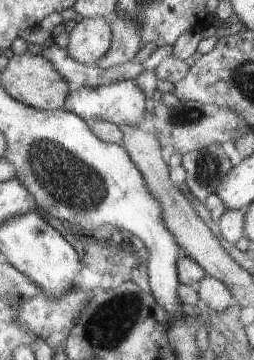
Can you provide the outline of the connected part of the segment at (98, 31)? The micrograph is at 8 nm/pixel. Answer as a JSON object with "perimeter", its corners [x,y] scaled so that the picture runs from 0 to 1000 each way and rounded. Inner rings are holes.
{"perimeter":[[[409,47],[327,50],[276,86],[264,147],[331,178],[382,181],[441,131],[437,61]]]}

